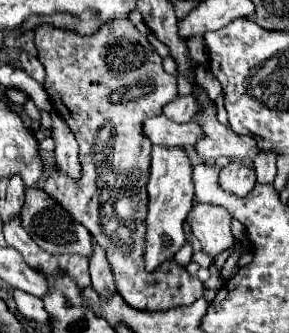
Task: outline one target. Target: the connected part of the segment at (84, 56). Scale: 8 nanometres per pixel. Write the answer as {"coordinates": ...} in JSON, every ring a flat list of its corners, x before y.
{"coordinates":[[115,20,115,22,107,22,103,24,95,34,89,34,89,36,81,36,73,30,63,30,63,28,57,28,57,26,51,26,51,24,39,24,35,26,35,46,37,46,37,58,39,62,45,66,45,72,47,72,47,78,45,78,45,90,51,98,51,104,55,108,55,112,59,112,65,122,69,124,71,132,75,134,77,142,79,142,79,160,81,160,81,168,83,168,83,176,79,182,71,182,71,178,67,178,65,174,59,174,59,170,53,170,49,172,49,176,45,178,43,182,43,190,53,196,77,222,81,222,93,236,95,240,105,248,107,252,107,260,111,264,111,270,113,270,113,276,115,276,115,286,117,286,117,292,123,296,123,300,127,300,129,306,135,306,139,310,151,310,151,312,157,312,157,310,169,310,169,308,175,308,175,306,187,306,187,304,193,304,201,298,203,294,203,284,199,278,195,276,189,276,185,268,177,266,173,260,167,262,167,266,161,266,159,270,155,272,145,272,145,266,143,266,143,258,141,258,141,250,143,250,143,218,145,218,145,208,147,208,147,190,145,190,145,184,147,184,147,170,149,170,149,162,151,162,151,142,147,142,147,138,143,138,141,134,141,124,151,118,151,116,159,116,161,114,161,108,171,102,175,96,177,96,177,78,167,74,161,66,161,56,155,52,155,48,147,42,147,38,127,20]]}

